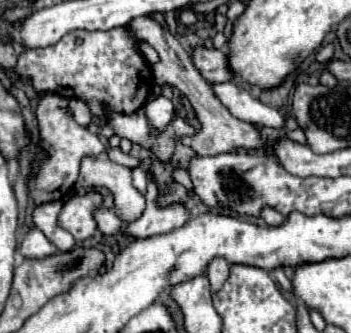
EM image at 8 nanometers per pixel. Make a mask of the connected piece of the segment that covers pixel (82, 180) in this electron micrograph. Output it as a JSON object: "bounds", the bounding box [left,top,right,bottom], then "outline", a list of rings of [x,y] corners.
{"bounds":[75,153,145,223],"outline":[[[105,153],[81,159],[75,189],[85,187],[107,187],[115,197],[115,211],[125,223],[135,221],[145,209],[145,197],[131,183],[131,169],[109,161]]]}

